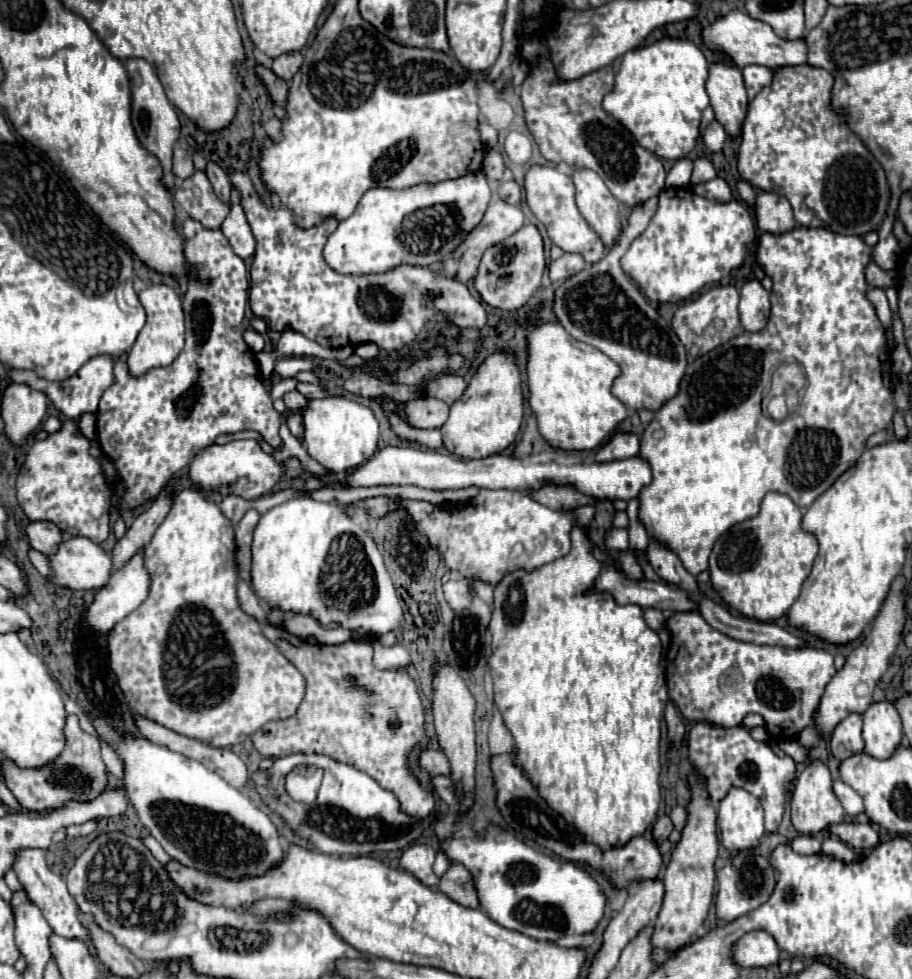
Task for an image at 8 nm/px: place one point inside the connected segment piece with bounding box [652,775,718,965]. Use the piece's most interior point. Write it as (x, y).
(689, 880)

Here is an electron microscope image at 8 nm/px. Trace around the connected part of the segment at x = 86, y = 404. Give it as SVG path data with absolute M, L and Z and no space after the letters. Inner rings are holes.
M100 355L90 359L84 367L78 369L76 375L72 375L66 381L46 381L46 379L40 379L32 370L10 370L10 373L14 373L14 383L22 383L36 391L42 391L66 419L80 419L84 413L94 413L98 409L98 401L102 393L114 383L112 367L114 367L114 359Z

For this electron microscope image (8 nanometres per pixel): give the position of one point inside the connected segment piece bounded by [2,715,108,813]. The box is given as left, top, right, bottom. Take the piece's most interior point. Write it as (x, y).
(79, 774)

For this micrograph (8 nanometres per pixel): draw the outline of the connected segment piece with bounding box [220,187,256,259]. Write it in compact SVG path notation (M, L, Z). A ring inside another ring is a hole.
M232 187L232 193L230 193L230 213L228 217L224 219L222 223L222 233L226 235L226 239L230 241L234 253L242 259L250 257L256 249L256 241L254 241L254 235L250 231L250 225L244 217L244 211L242 211L242 195L236 187Z

